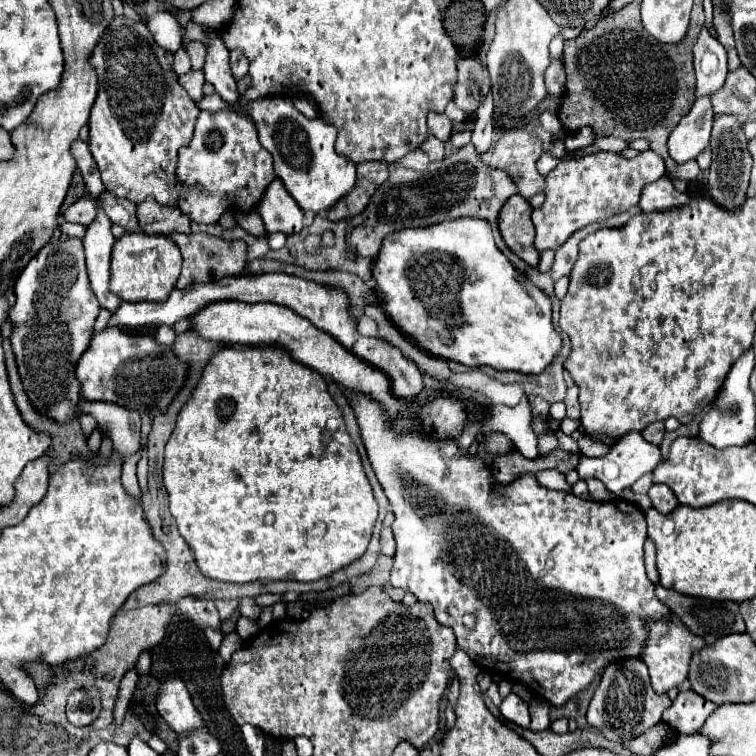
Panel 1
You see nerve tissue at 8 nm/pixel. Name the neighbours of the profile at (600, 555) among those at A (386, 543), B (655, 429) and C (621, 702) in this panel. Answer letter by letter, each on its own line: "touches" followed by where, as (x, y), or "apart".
A: touches (394, 540)
B: apart
C: touches (618, 661)

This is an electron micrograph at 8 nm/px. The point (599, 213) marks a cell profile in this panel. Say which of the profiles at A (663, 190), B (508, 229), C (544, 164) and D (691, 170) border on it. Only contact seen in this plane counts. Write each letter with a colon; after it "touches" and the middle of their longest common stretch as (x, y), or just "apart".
A: touches (645, 185)
B: touches (534, 232)
C: touches (554, 168)
D: touches (663, 167)

